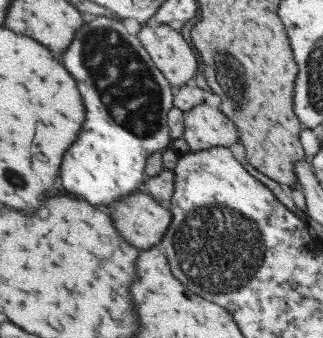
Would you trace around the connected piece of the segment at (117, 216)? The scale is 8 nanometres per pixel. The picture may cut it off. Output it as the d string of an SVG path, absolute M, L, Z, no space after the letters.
M144 191L131 192L113 203L107 206L110 210L110 217L120 236L126 242L130 242L136 248L144 248L144 250L158 246L172 220L170 210L163 208L158 204L158 201L154 200L149 194L144 193Z

